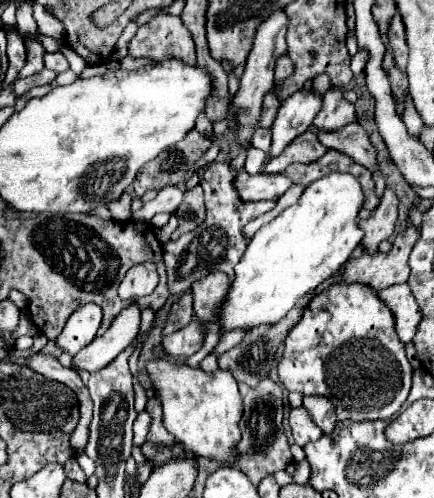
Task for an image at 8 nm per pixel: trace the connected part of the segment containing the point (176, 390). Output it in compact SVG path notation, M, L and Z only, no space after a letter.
M166 358L150 360L146 368L162 400L166 430L196 456L212 458L222 464L234 464L238 456L236 446L242 436L238 422L244 414L242 398L238 394L234 376L226 370L216 370L214 374L206 374L200 368L172 364Z

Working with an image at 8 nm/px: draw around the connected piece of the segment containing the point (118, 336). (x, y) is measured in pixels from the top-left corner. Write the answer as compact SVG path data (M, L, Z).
M136 304L124 308L120 316L112 322L112 326L92 340L92 344L84 346L74 358L72 368L80 372L96 372L108 366L122 350L128 348L138 336L140 328L140 308Z

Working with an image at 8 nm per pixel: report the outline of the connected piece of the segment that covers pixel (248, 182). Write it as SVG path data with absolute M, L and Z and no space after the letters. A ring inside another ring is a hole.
M244 170L236 174L236 192L240 200L244 202L256 202L256 200L278 200L290 186L292 180L288 180L284 174L256 174L248 176Z

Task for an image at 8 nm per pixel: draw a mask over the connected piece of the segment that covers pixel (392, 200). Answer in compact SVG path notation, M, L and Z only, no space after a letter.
M386 188L382 202L372 212L372 216L360 220L360 228L364 230L364 240L362 240L362 246L366 248L364 252L376 254L378 244L392 236L396 220L398 220L398 198L390 188Z

